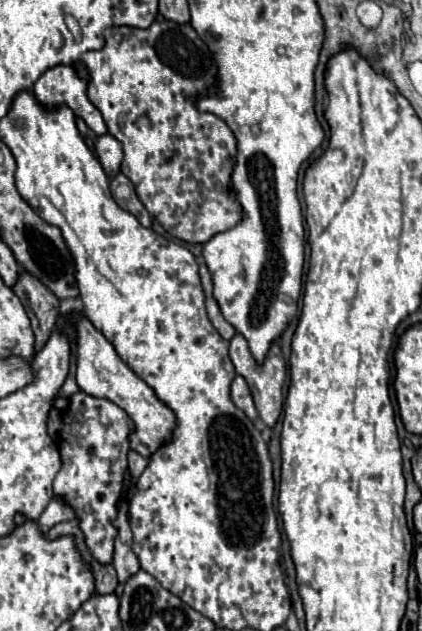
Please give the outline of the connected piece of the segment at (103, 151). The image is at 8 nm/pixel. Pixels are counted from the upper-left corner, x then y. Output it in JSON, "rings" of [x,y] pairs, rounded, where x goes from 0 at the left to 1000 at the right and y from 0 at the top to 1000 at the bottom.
{"rings":[[[239,214],[239,217],[225,220],[225,236],[230,236],[230,246],[235,246],[235,255],[239,255],[244,268],[263,271],[263,274],[277,274],[282,261],[287,261],[287,252],[291,252],[287,227],[263,214]]]}

